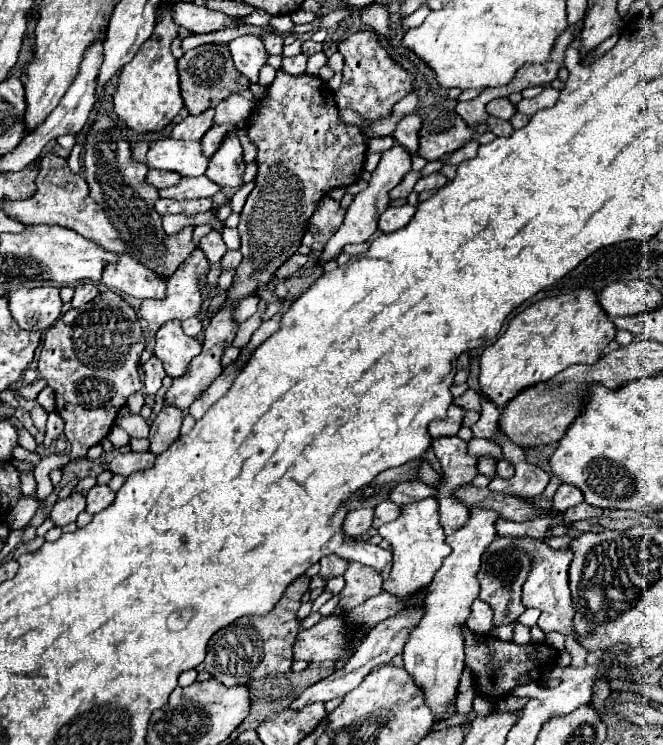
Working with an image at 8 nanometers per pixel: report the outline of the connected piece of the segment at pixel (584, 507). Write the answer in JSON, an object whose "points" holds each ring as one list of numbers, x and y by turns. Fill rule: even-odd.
{"points":[[586,502,578,504,578,506,572,506,564,512,564,518,574,522,574,520,586,520,586,518,592,518,592,516,600,516,600,510,602,508,596,508,596,506,590,506]]}

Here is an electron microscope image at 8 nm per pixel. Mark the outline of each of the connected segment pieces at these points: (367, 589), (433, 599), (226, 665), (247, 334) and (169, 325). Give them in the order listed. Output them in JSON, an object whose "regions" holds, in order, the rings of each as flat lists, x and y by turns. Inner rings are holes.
{"regions":[[[348,560,348,570,344,572,346,586,340,592,338,608,356,608,364,600,378,596,382,592,382,578,376,570,366,568,354,560]],[[472,508,470,512,472,516,462,526,462,534,446,536,446,544,452,548,452,552,444,558,442,568,436,572,424,600,426,614,410,634,410,640,402,652,404,668,416,680,418,688,422,688,424,700,432,708,436,722,450,720,456,714,456,690,464,670,464,638,460,634,460,626,466,622,470,604,478,596,476,574,480,570,480,556,496,538,494,522,498,514,484,508]],[[300,576,296,582,292,582,270,614,240,618,234,624,218,630,208,642,206,660,198,666,198,672,200,670,210,672,212,678,220,680,224,686,238,686,238,684,248,684,254,678,262,678,270,672,292,670,292,662,294,662,292,648,300,632,300,622,296,612,302,604,300,602,302,594,308,592,308,582,310,580,306,576]],[[260,298,257,312,239,325,232,346,237,348,243,348,250,341,253,333,263,323,261,317,266,310,266,305,266,301]],[[168,320,162,324,154,338,154,356,162,360,166,374,172,378,180,378,186,372,190,360,200,354,200,342,184,334,180,320]]]}

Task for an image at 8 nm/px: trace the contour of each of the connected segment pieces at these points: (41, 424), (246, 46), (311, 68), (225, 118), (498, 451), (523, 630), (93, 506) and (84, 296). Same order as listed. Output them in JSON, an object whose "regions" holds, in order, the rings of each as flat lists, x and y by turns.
{"regions":[[[38,404,38,406,30,412,30,416,32,416,32,420,34,420,34,426,36,426,40,432,44,432,44,428,46,428,46,420,48,420,48,412]],[[240,36,234,38,230,44,230,54,234,58,234,66,252,82,258,82,258,72,266,64,268,52,258,36]],[[316,52,316,54,310,56,306,72,308,72,308,74,318,74,318,70,320,70,324,64,326,64,326,54,324,54,324,52]],[[250,90,228,96,214,108,214,124,238,124,250,114,254,104,256,104,256,98]],[[473,438,467,442,468,453,477,457,489,455,496,460,504,458,502,448,489,440]],[[514,620,512,626,514,626,514,638,512,640,516,644,528,644,530,642,530,628,528,626,522,626,518,620]],[[94,486,86,494,86,512,88,514,98,514,104,508,108,508,114,500,116,492,112,492,108,486]],[[80,284,80,286,76,286,74,298,72,298,72,308,80,308,82,304,94,300,98,292,100,292,100,288,96,284]]]}

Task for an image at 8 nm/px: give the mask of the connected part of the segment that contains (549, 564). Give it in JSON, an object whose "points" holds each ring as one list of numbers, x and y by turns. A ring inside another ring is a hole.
{"points":[[530,536,512,538,512,546,528,552,528,556,532,560,532,568,530,568,530,574,528,574,528,580,526,580,524,592,522,592,522,602,526,606,538,608,542,612,538,618,538,626,544,632,558,630,564,636,572,634,578,638,578,634,574,632,574,626,572,626,574,608,572,608,572,600,570,600,570,590,568,590,568,566,572,560,572,552,568,548,554,550,542,538,530,538]]}

